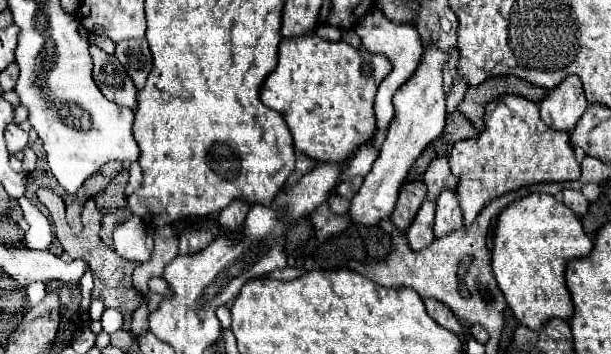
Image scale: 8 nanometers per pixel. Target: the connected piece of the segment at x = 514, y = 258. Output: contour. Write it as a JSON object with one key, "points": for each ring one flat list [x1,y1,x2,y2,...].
{"points":[[531,194,501,212,493,242,493,272,517,320,527,328,541,328,545,320,573,316,571,294,565,284,569,260,585,258,593,248,577,216,549,194]]}

